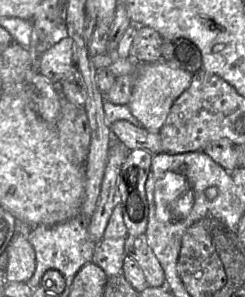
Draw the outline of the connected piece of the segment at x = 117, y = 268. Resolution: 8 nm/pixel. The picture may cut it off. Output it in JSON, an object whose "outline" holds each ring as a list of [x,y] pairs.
{"outline":[[[125,237],[102,238],[96,243],[92,261],[98,265],[108,278],[123,274]]]}

